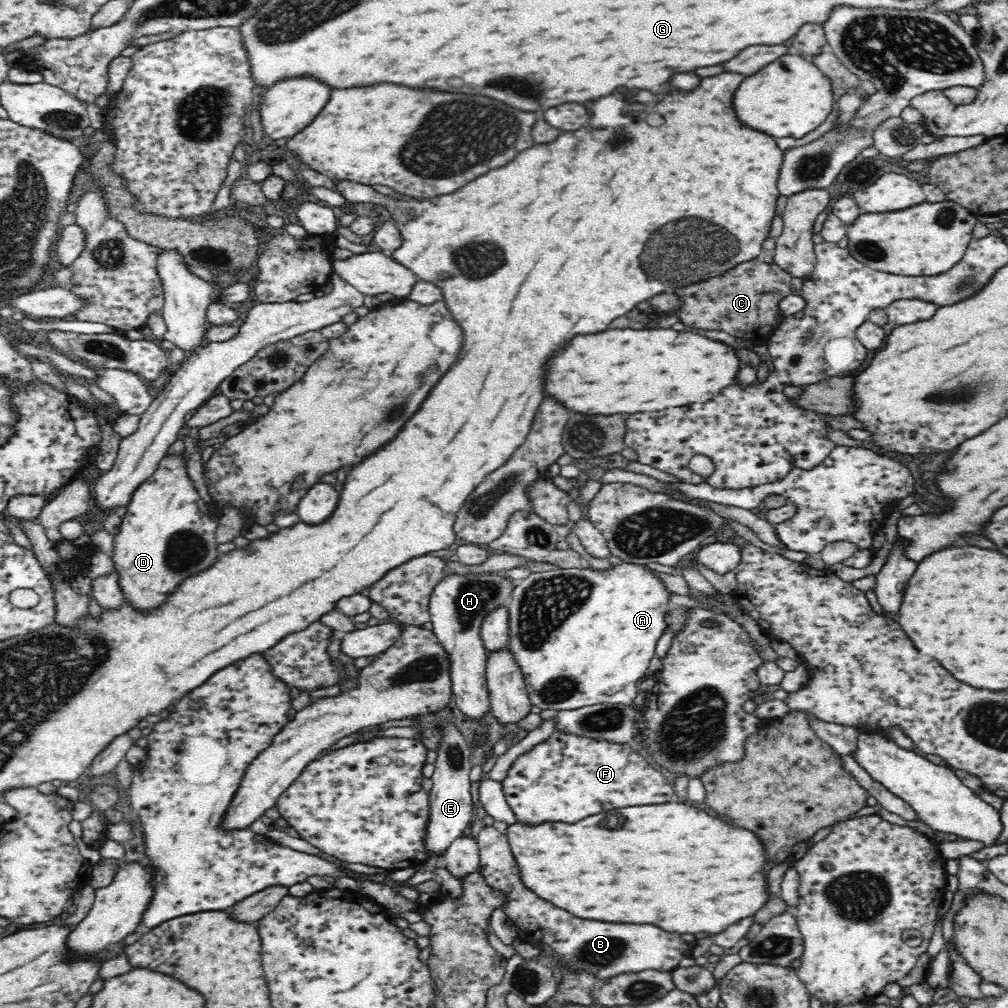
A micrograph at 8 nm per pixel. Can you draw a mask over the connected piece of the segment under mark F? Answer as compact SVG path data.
M554 731L550 738L522 754L510 767L506 778L500 782L506 800L514 811L516 823L544 824L544 822L568 822L574 824L582 818L612 810L664 804L674 800L674 789L660 771L651 767L639 752L630 745L616 744L606 740L594 740Z

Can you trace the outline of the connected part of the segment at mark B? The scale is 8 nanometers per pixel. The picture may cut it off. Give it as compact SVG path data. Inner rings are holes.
M483 826L477 836L479 846L479 874L495 892L503 894L501 909L514 926L517 936L539 946L538 960L559 971L590 973L596 980L612 980L615 976L642 972L648 969L670 972L682 958L691 955L694 936L664 932L654 924L602 924L598 920L582 920L574 914L554 908L548 900L530 892L520 878L516 858L512 854L507 835L492 826Z

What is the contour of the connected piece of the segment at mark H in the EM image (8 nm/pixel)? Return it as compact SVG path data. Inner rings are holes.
M502 573L446 574L430 594L428 610L432 631L450 663L451 697L461 712L472 720L481 720L490 710L486 676L488 655L480 630L490 613L498 607L508 607L515 586L516 583Z

